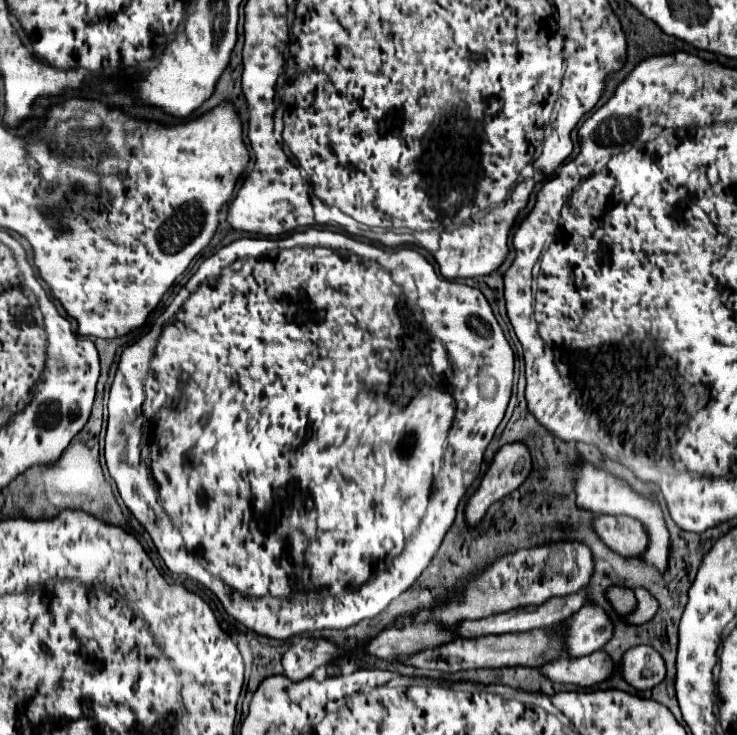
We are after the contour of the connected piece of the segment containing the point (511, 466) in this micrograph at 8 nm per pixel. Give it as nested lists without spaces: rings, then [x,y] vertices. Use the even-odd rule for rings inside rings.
[[[516,441],[500,447],[500,451],[496,453],[492,465],[488,467],[482,479],[482,485],[466,503],[468,523],[476,525],[494,501],[518,489],[528,477],[530,469],[532,469],[532,457],[526,443]]]

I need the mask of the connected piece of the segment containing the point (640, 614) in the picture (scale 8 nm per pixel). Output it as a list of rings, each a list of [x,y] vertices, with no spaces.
[[[638,589],[636,597],[638,597],[638,607],[632,615],[626,615],[626,621],[628,623],[646,623],[656,615],[658,601],[652,597],[652,593],[648,589]]]

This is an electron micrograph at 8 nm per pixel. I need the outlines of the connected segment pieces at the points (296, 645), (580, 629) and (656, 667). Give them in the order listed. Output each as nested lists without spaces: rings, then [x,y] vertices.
[[[298,637],[282,657],[284,675],[292,681],[306,679],[318,665],[326,665],[338,655],[342,655],[342,651],[332,641]]]
[[[584,605],[568,621],[568,657],[582,657],[602,649],[614,635],[610,615],[598,605]]]
[[[638,645],[622,657],[622,677],[636,689],[652,689],[666,677],[666,663],[650,645]]]

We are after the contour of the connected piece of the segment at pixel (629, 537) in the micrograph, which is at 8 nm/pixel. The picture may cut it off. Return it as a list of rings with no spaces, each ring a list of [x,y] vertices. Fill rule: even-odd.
[[[600,515],[594,521],[594,529],[610,549],[624,557],[638,557],[648,547],[646,529],[642,527],[640,521],[632,517]]]

